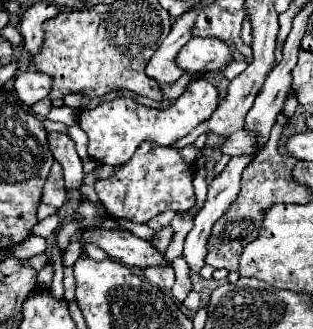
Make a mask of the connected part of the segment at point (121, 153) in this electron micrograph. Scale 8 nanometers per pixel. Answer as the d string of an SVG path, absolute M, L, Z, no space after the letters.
M197 78L189 82L185 92L167 110L149 108L143 104L137 104L131 98L113 98L97 104L91 110L83 110L79 114L79 126L85 130L89 138L89 156L93 160L97 160L99 164L121 166L135 154L137 146L145 140L157 142L161 146L175 144L183 136L187 136L197 124L207 120L217 108L217 102L219 102L217 88L209 80Z

